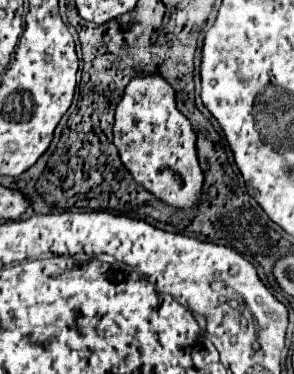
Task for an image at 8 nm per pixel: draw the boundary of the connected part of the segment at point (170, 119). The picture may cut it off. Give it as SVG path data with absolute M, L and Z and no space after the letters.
M159 74L129 82L115 110L113 134L121 162L137 184L169 206L197 212L203 172L197 160L195 132L191 122L177 110L173 88Z

